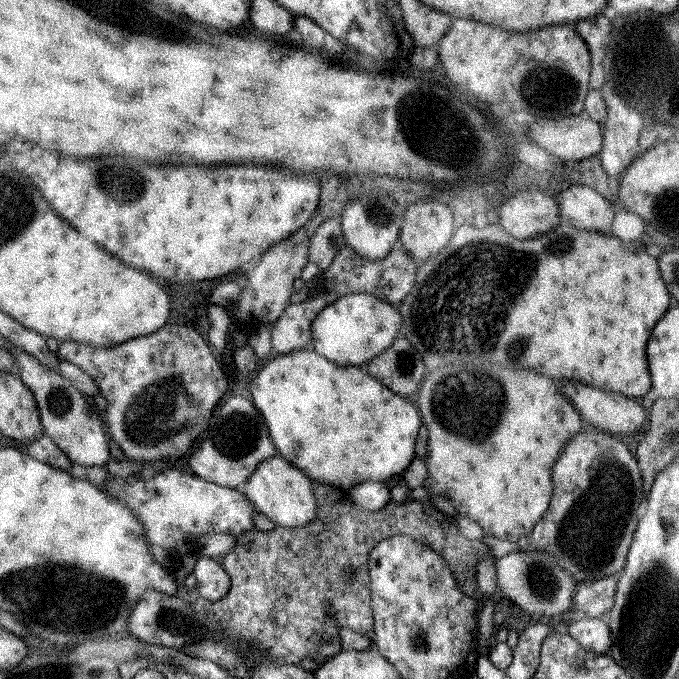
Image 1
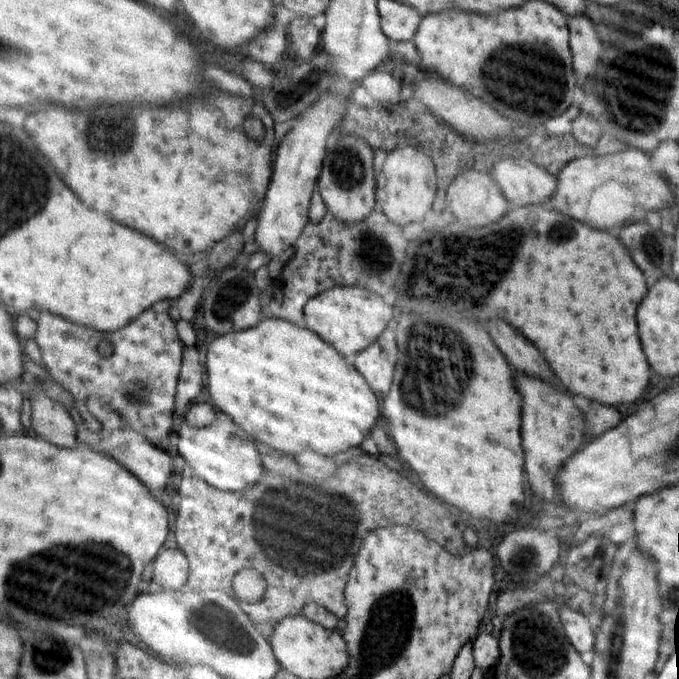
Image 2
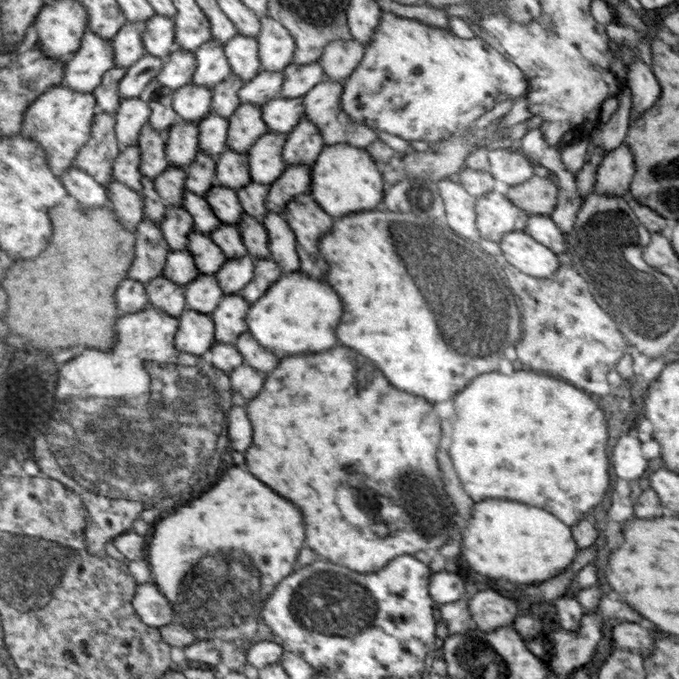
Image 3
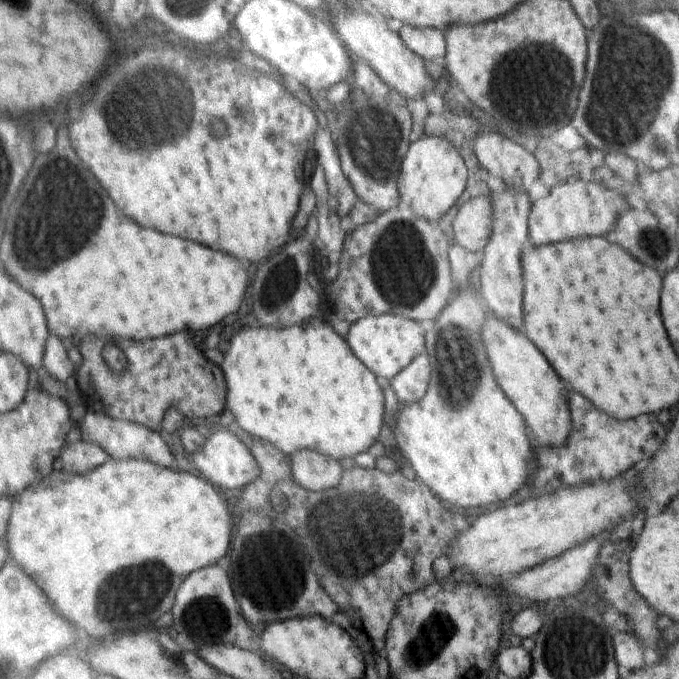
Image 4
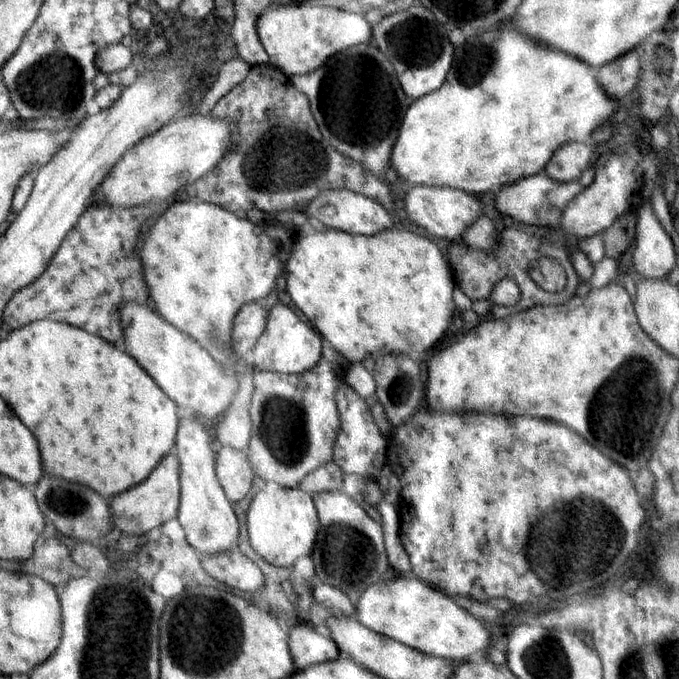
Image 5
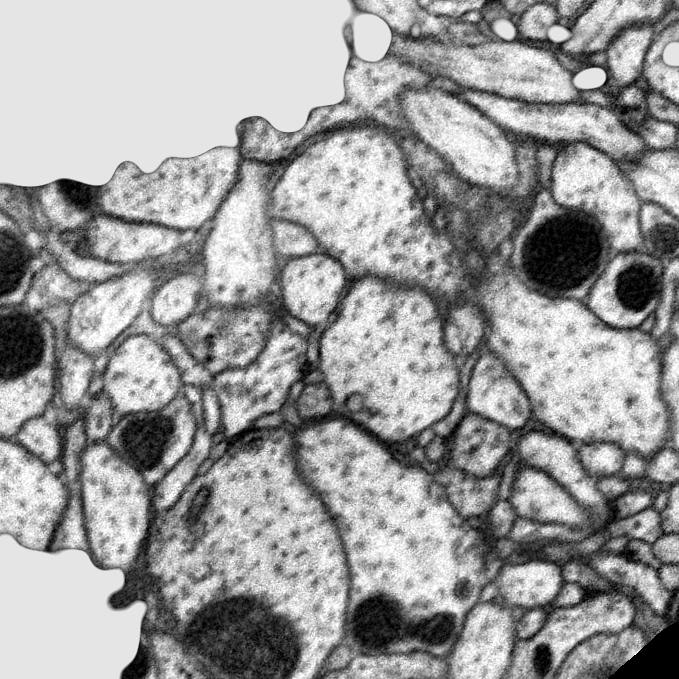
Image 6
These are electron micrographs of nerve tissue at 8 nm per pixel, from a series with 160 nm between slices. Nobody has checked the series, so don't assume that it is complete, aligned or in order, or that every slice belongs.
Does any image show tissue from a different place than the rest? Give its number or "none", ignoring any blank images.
3

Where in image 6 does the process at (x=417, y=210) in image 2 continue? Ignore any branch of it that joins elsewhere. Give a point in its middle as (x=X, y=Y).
(x=141, y=375)

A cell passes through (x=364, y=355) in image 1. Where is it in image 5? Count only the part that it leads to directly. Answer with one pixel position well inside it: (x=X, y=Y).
(x=287, y=344)

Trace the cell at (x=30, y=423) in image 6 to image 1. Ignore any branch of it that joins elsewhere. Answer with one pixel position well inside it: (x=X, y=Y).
(x=426, y=26)

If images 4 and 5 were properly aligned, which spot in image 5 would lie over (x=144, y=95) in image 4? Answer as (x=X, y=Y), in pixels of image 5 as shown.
(x=579, y=541)

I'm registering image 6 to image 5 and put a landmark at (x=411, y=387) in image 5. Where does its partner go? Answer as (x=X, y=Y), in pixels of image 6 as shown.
(x=327, y=424)

